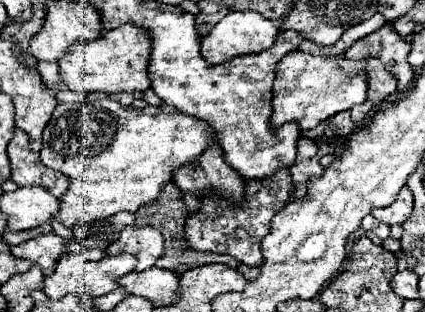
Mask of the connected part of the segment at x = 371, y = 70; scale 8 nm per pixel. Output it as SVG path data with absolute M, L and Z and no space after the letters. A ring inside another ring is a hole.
M378 57L366 59L364 73L368 75L368 97L362 105L356 105L352 109L352 119L356 123L362 121L364 117L368 117L372 113L372 109L376 109L388 95L392 95L396 91L396 85L398 85L396 77L386 71L386 67L382 65L382 61L378 61Z

